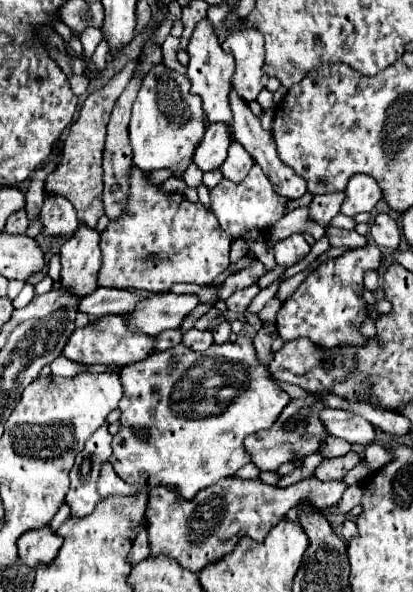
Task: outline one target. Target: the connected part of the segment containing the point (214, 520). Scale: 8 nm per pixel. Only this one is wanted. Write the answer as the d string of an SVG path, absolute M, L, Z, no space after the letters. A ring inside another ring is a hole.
M229 477L225 479L225 485L201 489L193 499L183 499L177 491L163 485L153 487L149 491L149 505L145 513L151 555L169 555L177 559L181 567L201 571L209 561L217 561L231 553L243 535L263 541L271 527L275 527L279 519L297 505L311 503L313 507L331 507L339 503L345 487L347 485L343 481L323 483L311 477L281 489L257 479Z

